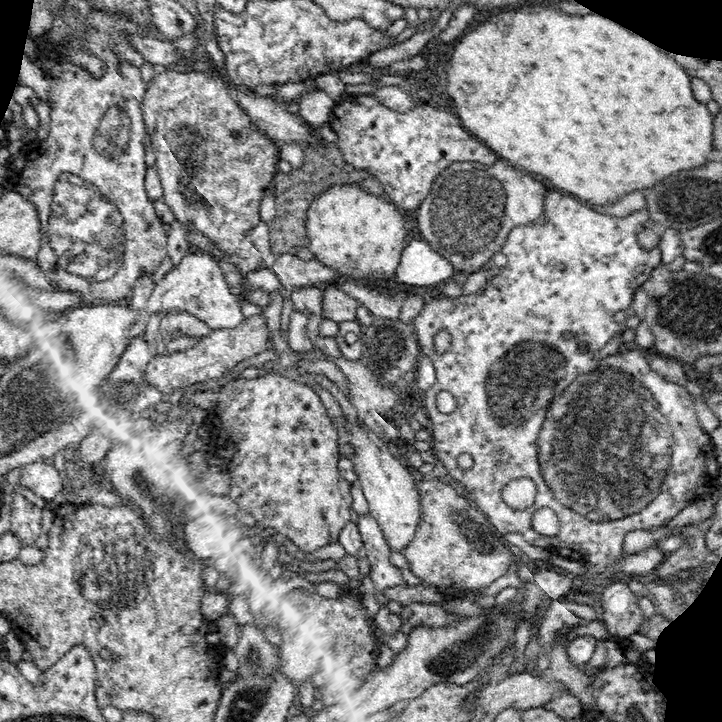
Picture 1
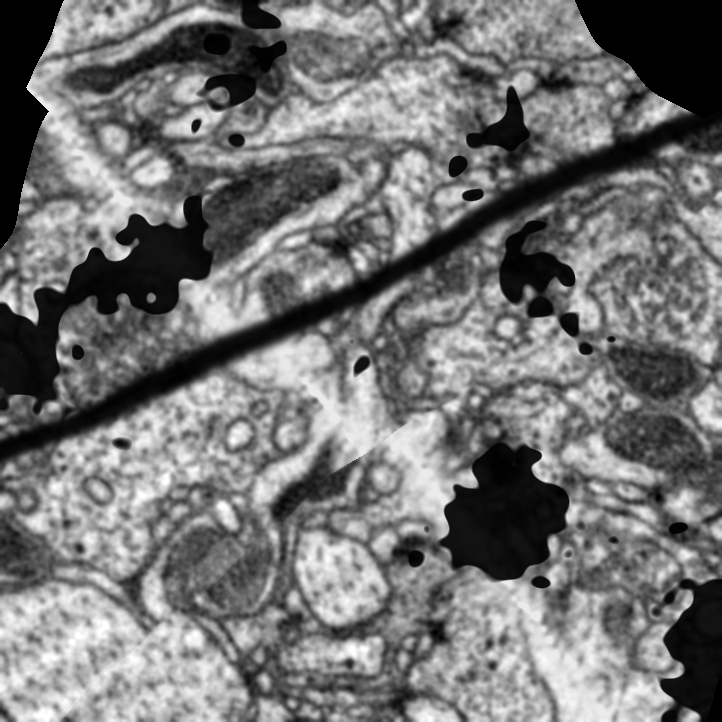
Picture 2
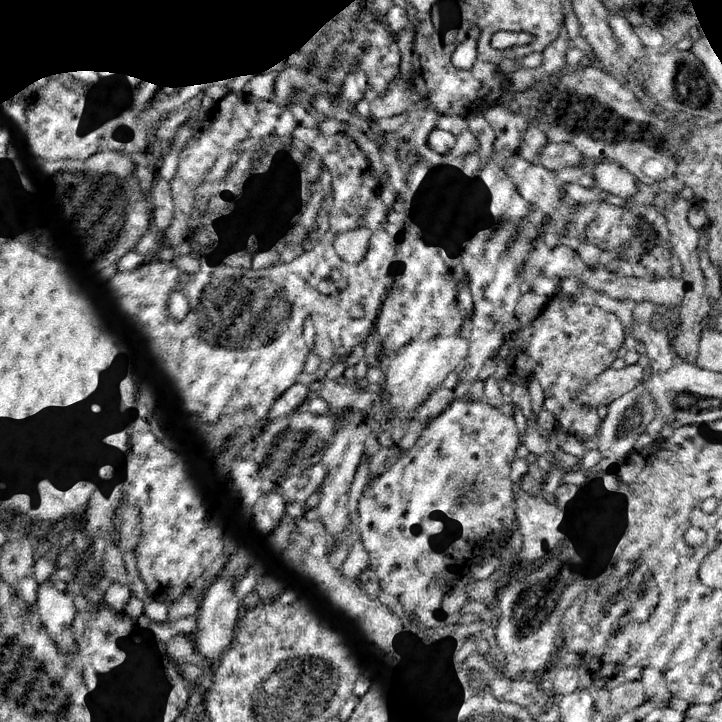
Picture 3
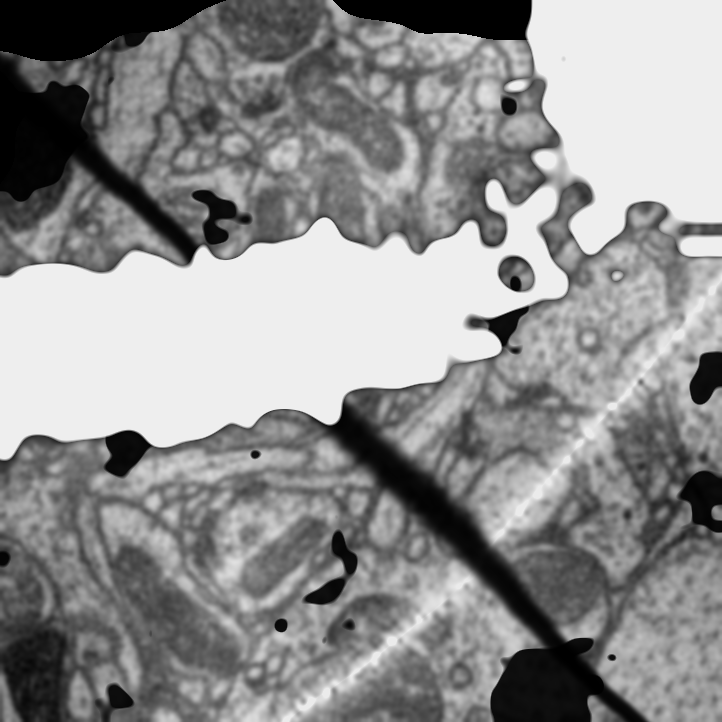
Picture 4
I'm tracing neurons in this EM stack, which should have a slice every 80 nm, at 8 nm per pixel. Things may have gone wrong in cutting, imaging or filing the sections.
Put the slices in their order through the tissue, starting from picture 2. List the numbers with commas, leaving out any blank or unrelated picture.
2, 4, 1, 3

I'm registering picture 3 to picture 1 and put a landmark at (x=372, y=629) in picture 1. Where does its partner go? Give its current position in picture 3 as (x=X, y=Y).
(x=536, y=322)

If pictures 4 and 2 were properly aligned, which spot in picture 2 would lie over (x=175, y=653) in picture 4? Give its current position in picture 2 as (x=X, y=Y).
(x=230, y=188)

